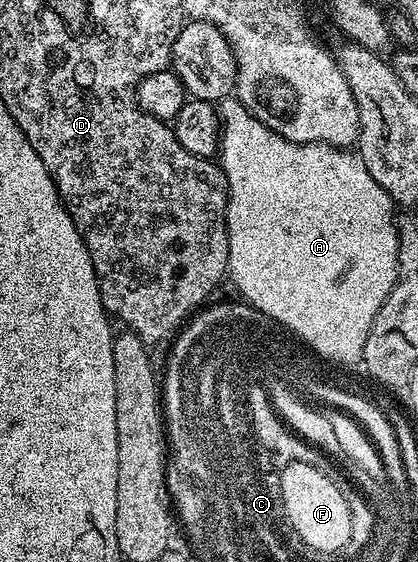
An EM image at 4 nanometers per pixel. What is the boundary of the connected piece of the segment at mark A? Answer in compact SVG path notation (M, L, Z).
M234 94L224 96L217 104L221 135L219 137L218 163L227 179L227 233L229 234L229 280L239 287L239 292L246 303L254 308L267 308L271 316L279 316L279 320L287 320L291 328L299 328L319 352L327 352L327 356L339 356L339 360L351 360L355 352L364 345L364 332L371 323L371 316L381 310L385 298L393 290L395 280L399 276L399 224L395 220L397 205L377 186L373 174L365 166L365 162L354 151L335 148L332 144L298 144L281 138L273 130L269 130L260 120L253 118L245 110L245 106Z

